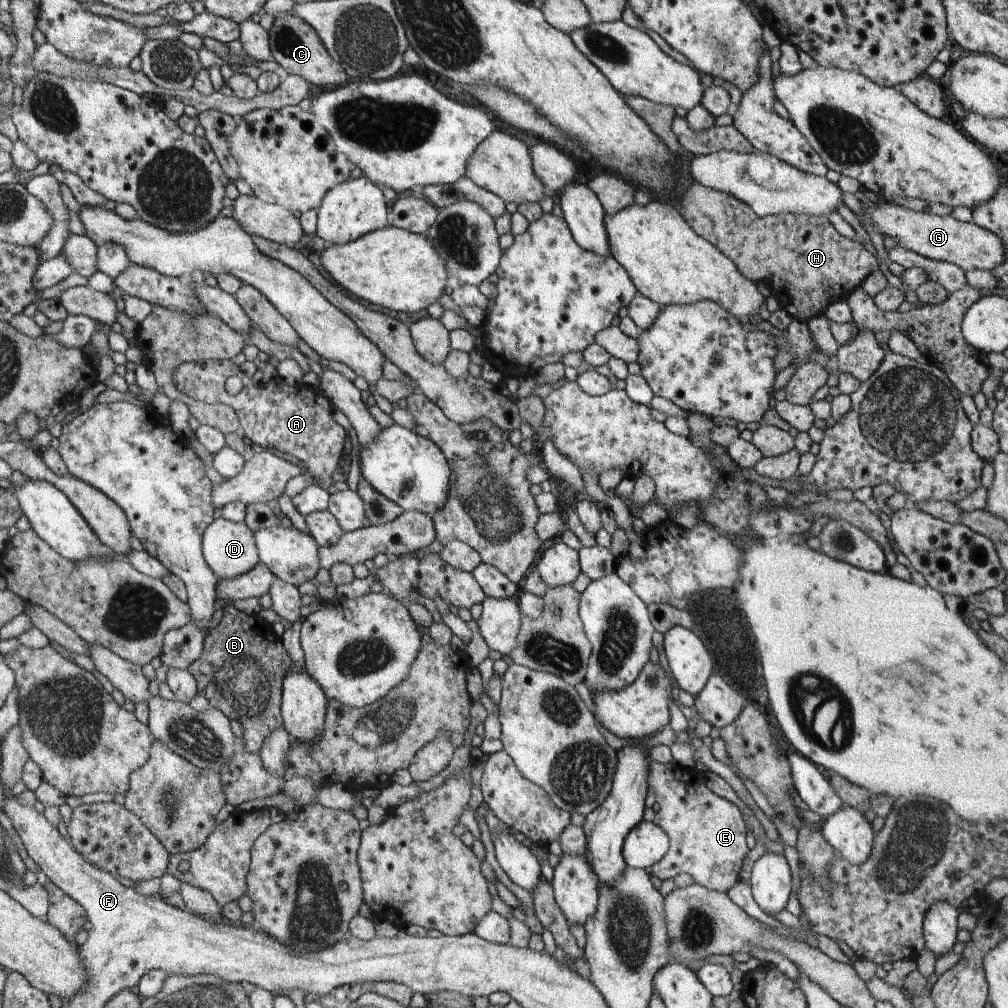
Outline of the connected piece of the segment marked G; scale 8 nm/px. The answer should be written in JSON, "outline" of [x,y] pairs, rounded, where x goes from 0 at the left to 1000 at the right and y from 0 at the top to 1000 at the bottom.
{"outline":[[[873,197],[869,201],[857,200],[856,216],[877,234],[883,234],[893,245],[928,259],[946,261],[957,269],[972,267],[983,269],[997,255],[994,239],[985,230],[968,221],[951,219],[944,213],[929,213],[920,209],[907,209],[891,203],[890,199]]]}

